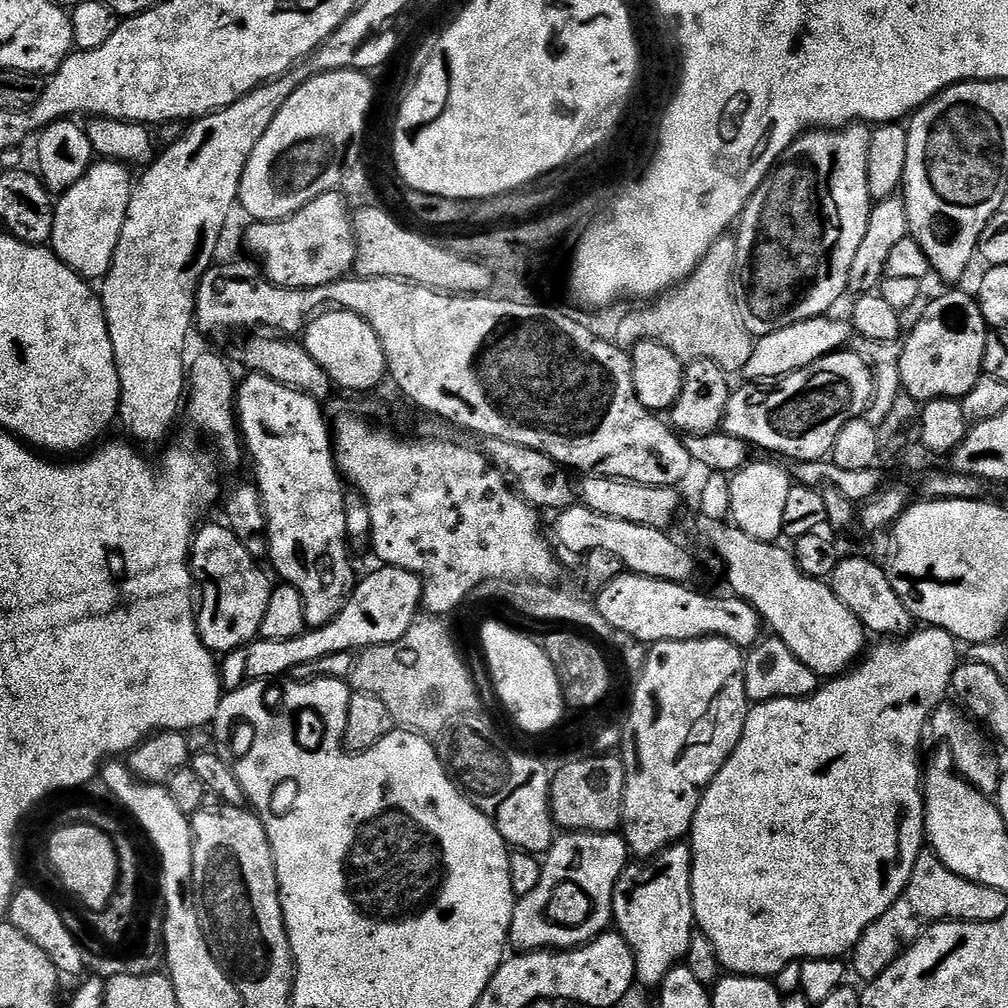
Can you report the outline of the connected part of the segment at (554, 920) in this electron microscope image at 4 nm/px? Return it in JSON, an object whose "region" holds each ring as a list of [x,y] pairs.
{"region":[[[569,832],[557,835],[552,849],[543,857],[541,881],[532,892],[519,897],[510,922],[508,944],[517,953],[543,952],[581,948],[595,940],[602,932],[609,931],[612,919],[612,895],[618,878],[629,863],[628,843],[616,832]]]}

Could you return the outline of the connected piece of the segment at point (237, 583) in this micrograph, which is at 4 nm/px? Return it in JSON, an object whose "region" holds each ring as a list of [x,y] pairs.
{"region":[[[207,524],[197,529],[189,552],[189,568],[196,577],[194,588],[198,593],[196,629],[204,645],[214,654],[236,652],[239,648],[241,651],[260,636],[274,580],[260,569],[261,565],[246,552],[227,525]]]}

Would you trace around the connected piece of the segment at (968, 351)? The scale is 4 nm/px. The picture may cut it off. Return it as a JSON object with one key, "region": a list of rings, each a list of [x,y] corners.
{"region":[[[944,292],[937,300],[925,303],[924,317],[902,340],[903,395],[919,402],[950,398],[960,400],[984,371],[986,342],[990,335],[988,323],[982,318],[980,303],[969,292]]]}

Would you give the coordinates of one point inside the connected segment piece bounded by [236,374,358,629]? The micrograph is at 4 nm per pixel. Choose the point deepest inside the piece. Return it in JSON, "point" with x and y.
{"point":[283,431]}

